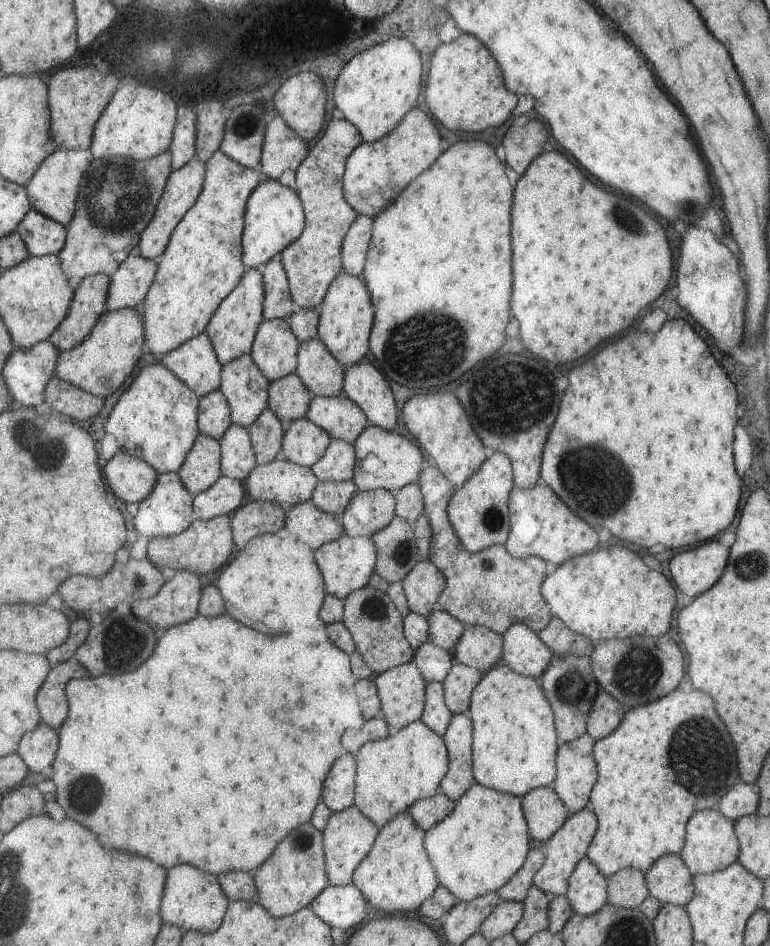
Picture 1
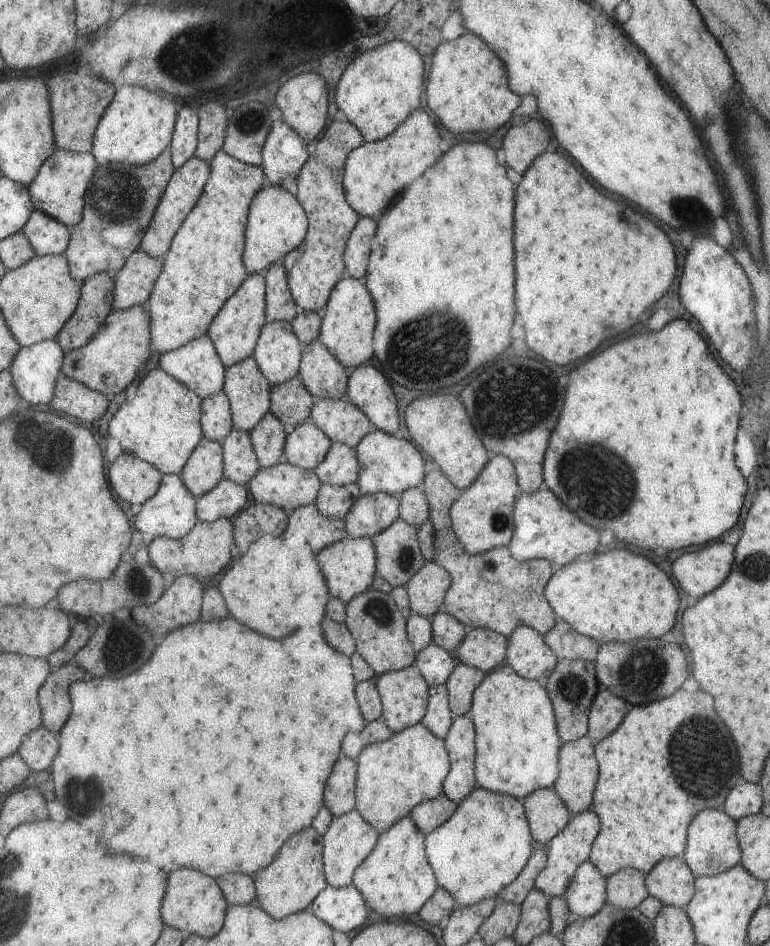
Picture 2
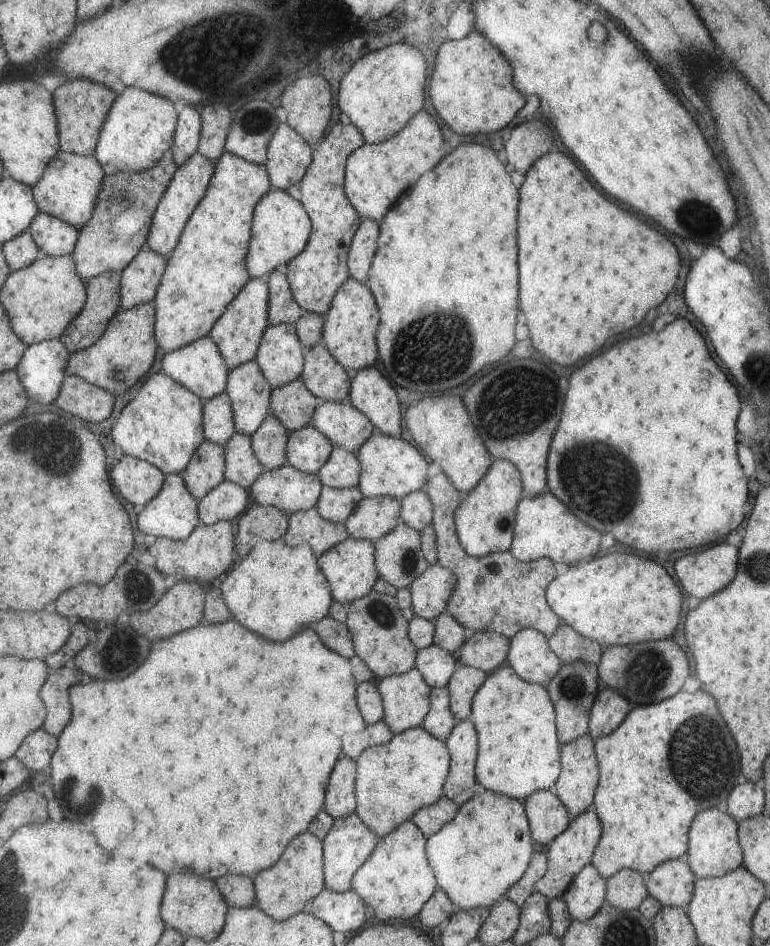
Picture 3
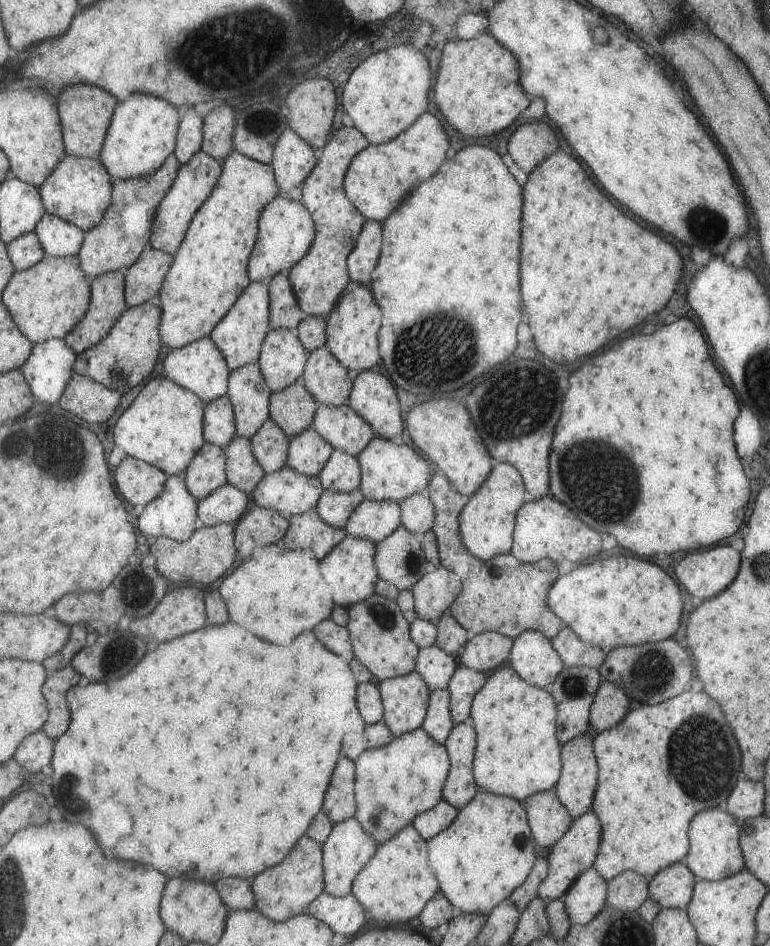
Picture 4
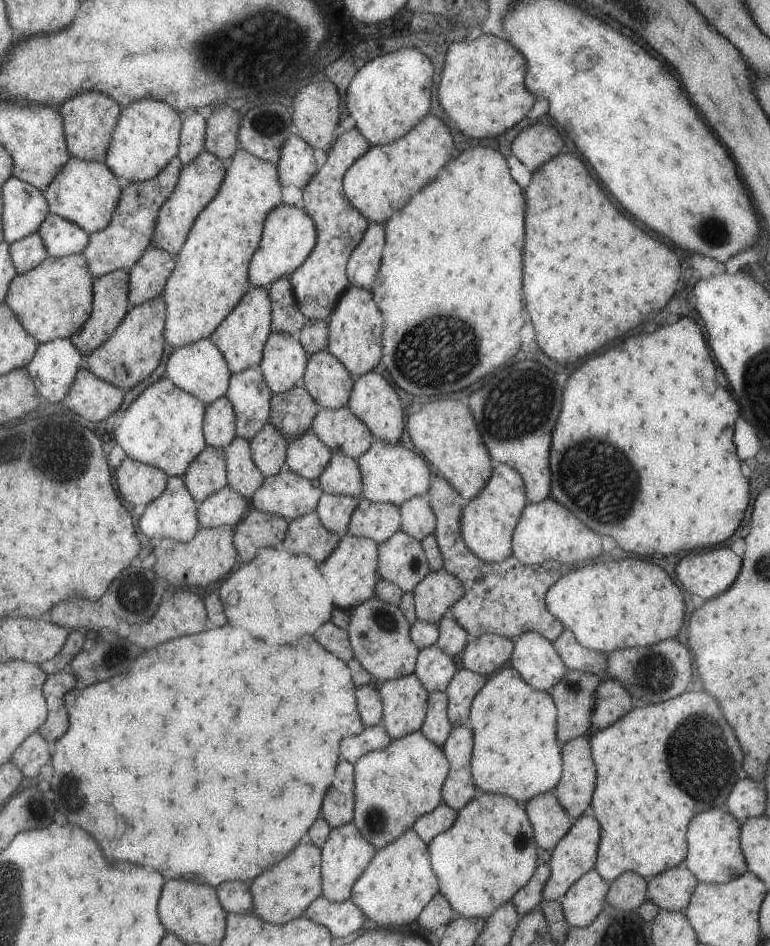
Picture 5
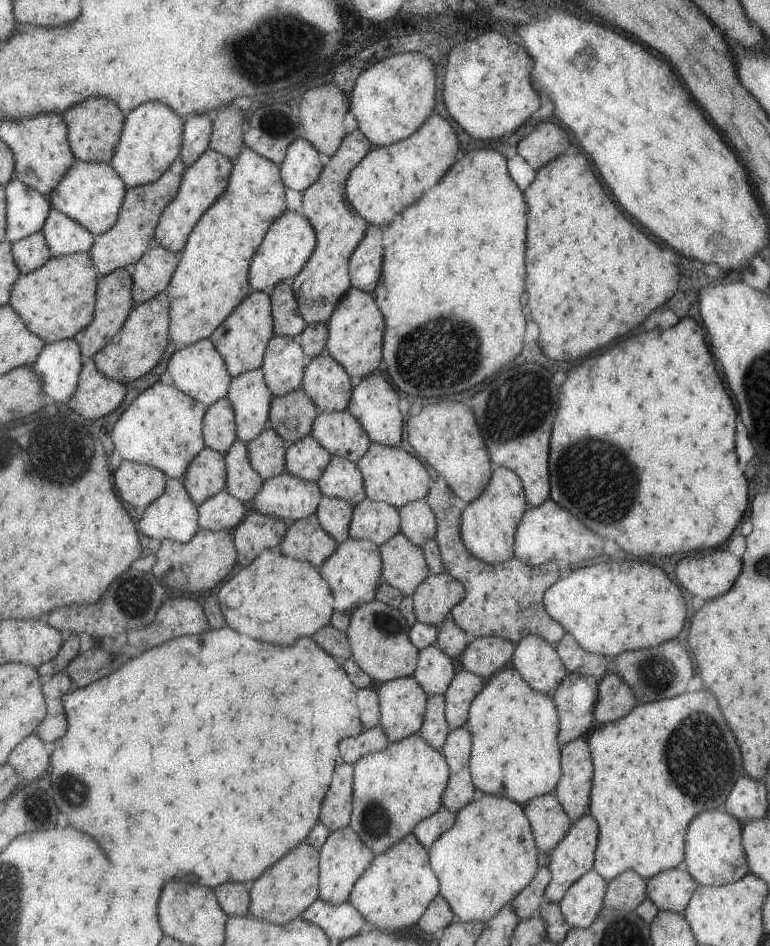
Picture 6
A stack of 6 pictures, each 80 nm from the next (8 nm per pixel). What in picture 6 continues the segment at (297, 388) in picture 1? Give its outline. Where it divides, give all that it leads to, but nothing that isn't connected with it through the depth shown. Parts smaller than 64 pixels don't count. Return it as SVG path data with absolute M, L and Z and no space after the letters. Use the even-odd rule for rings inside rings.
M299 388L285 396L272 397L268 413L268 426L271 426L288 445L310 433L313 419L320 411L306 393ZM289 418L297 422L294 431L288 431L283 426L283 422Z

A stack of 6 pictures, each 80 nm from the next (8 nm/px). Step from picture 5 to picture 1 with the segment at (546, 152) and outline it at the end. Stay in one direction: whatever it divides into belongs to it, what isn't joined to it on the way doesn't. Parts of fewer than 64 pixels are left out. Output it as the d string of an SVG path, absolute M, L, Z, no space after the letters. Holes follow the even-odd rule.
M532 117L524 126L510 126L502 138L503 163L522 175L529 163L543 152L543 144L549 139L547 126L542 120Z

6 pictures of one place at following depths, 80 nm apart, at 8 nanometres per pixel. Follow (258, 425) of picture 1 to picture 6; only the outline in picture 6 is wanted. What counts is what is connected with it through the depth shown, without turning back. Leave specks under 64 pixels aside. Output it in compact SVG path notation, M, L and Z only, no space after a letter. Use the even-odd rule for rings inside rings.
M268 425L253 440L246 442L250 465L263 481L285 472L286 447L285 441Z

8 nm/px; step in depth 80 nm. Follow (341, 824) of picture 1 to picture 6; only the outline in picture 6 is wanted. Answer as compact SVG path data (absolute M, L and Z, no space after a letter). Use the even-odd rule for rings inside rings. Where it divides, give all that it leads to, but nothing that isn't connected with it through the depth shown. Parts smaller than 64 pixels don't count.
M349 825L330 832L318 850L318 899L330 905L347 903L352 886L373 857L372 850L361 842Z

